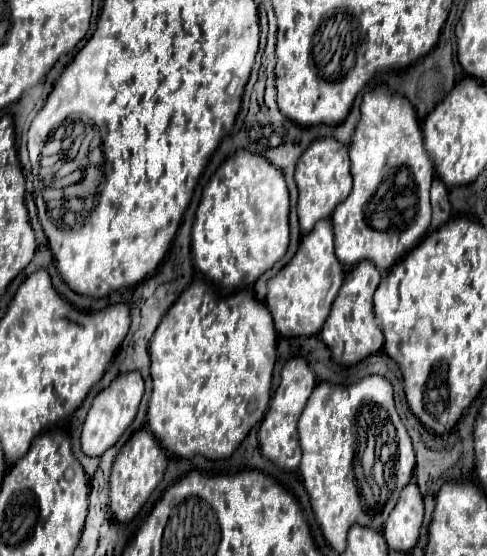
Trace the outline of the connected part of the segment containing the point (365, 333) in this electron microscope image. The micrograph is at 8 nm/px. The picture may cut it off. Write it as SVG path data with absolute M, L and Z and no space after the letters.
M368 260L360 262L356 268L352 268L346 274L344 284L330 308L330 314L324 322L320 338L330 348L332 360L340 366L346 366L346 368L356 366L370 354L380 352L380 348L384 344L384 334L380 332L380 328L376 324L374 304L372 304L372 296L380 284L380 278L382 278L382 274L378 268L372 268L372 262L368 262Z

